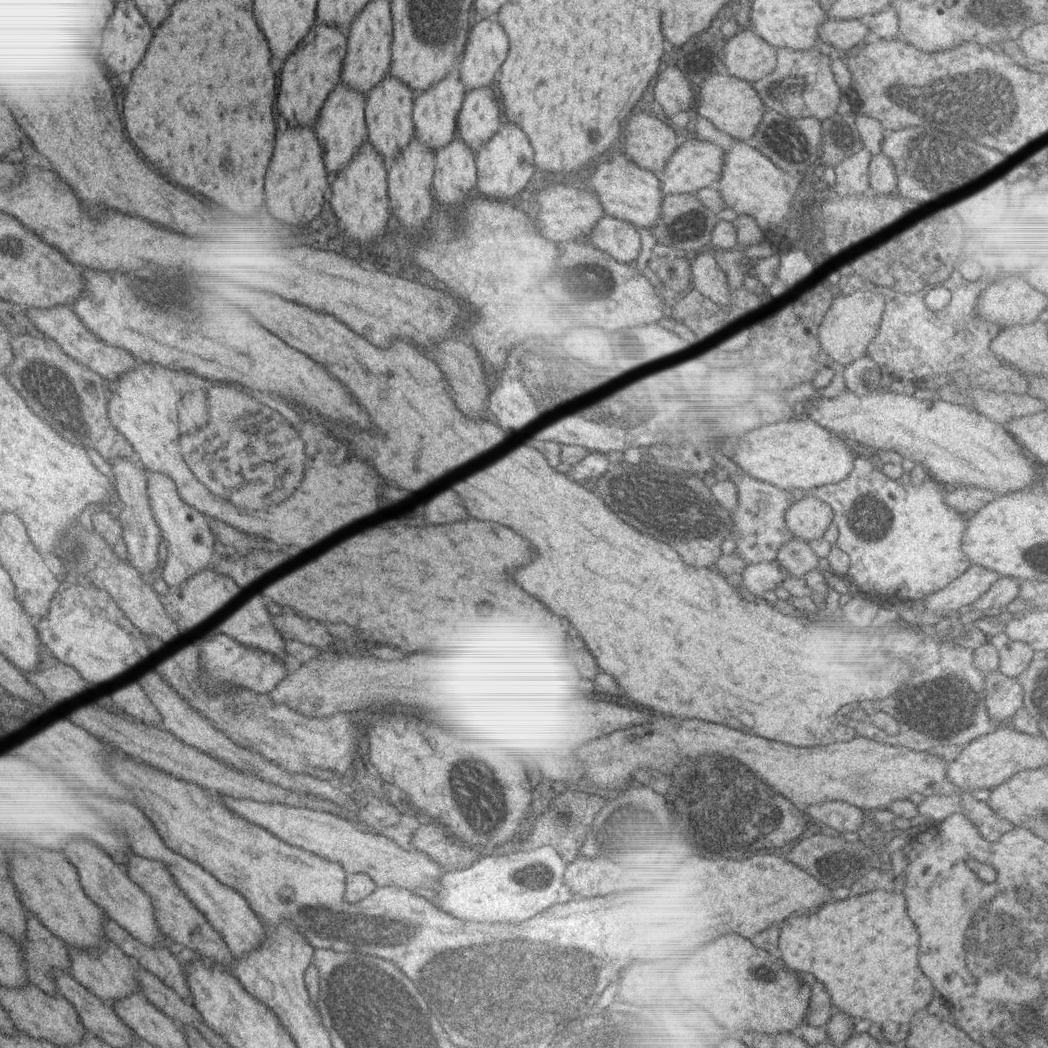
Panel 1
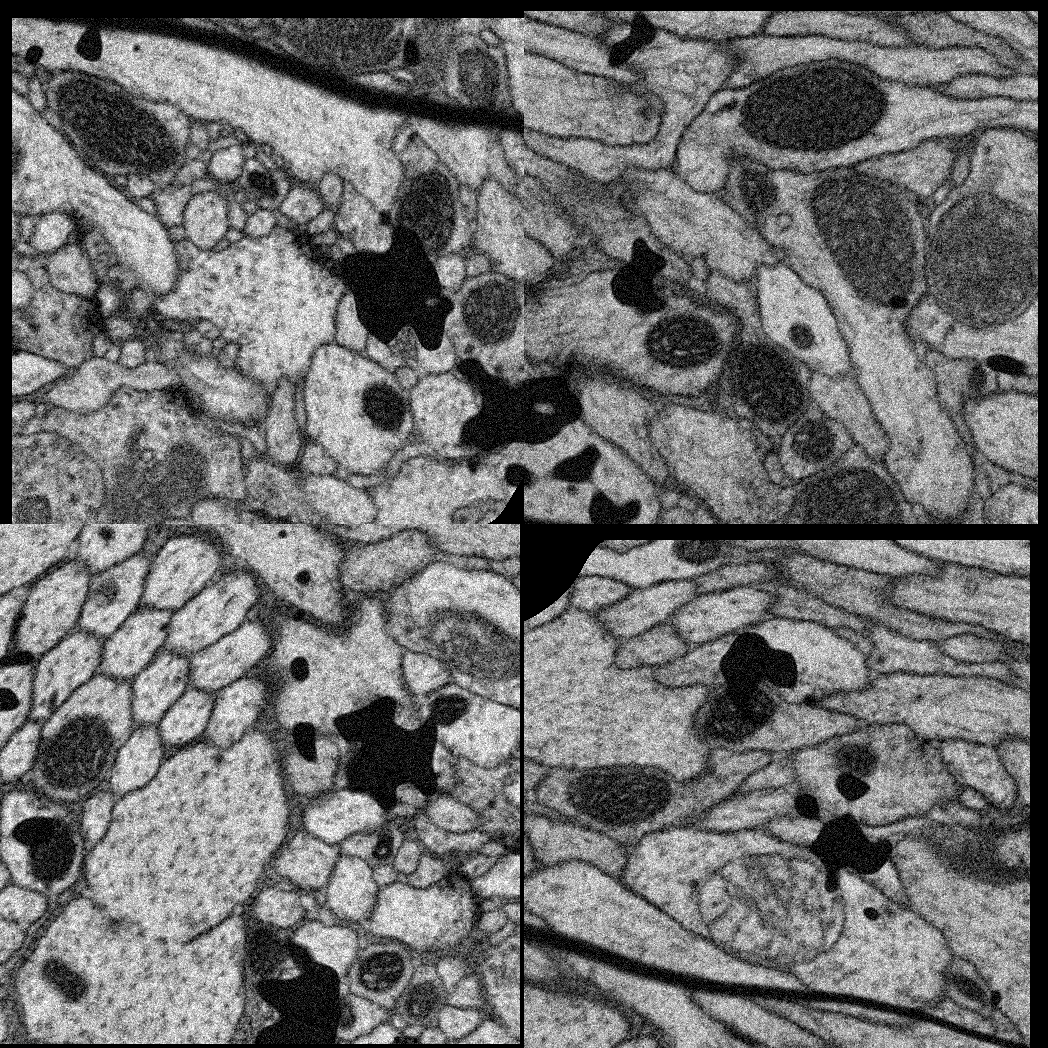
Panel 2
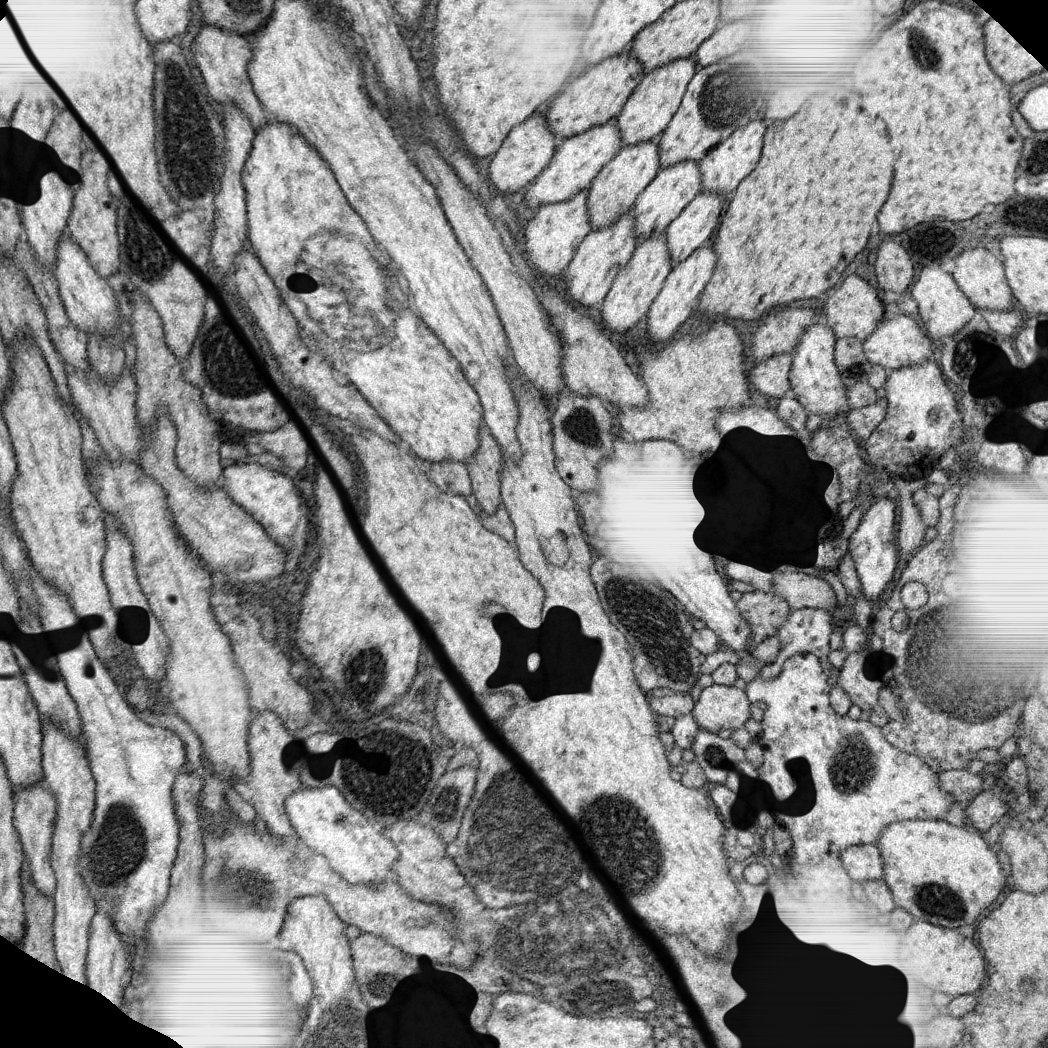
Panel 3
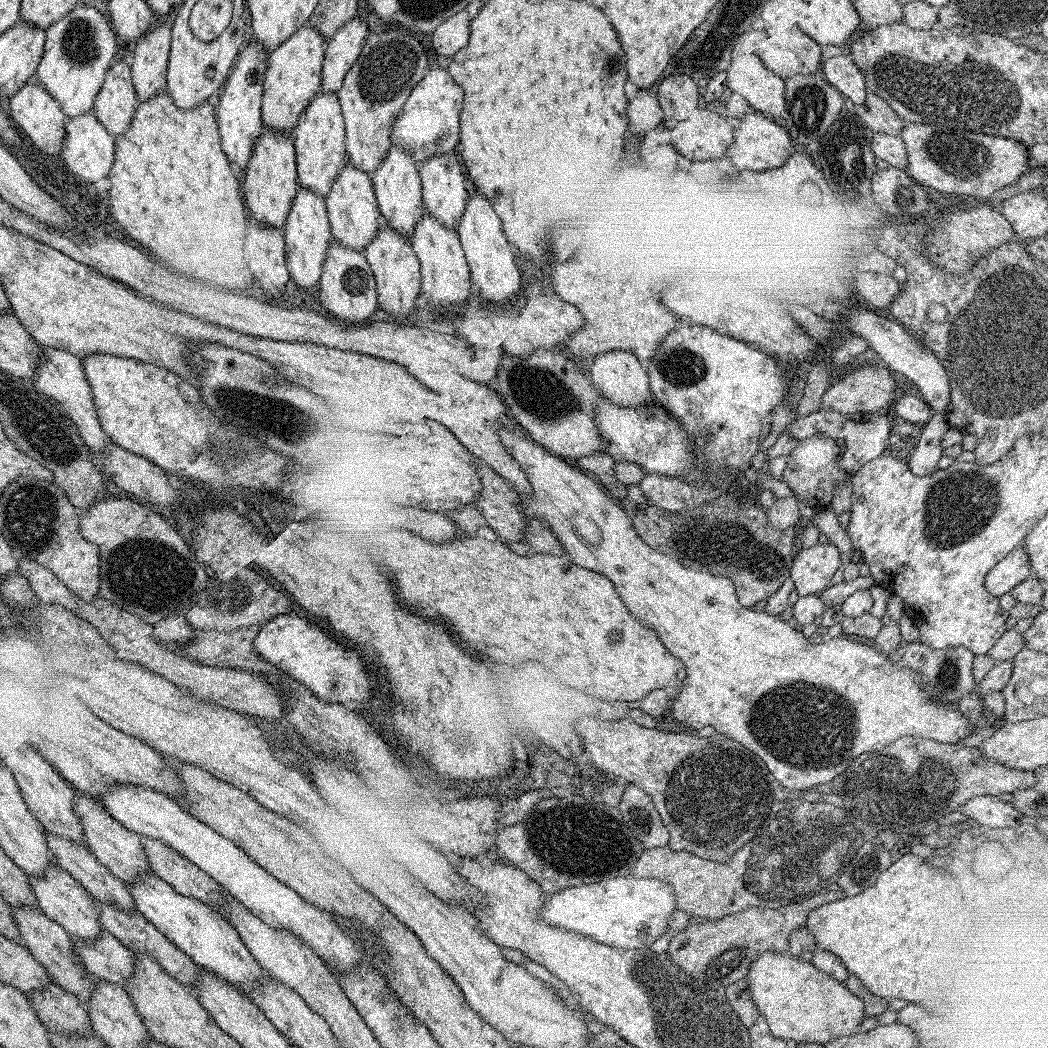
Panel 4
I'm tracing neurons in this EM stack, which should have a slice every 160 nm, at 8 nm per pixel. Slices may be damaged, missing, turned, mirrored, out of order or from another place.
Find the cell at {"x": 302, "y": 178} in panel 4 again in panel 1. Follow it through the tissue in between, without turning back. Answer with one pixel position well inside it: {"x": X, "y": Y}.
{"x": 368, "y": 39}

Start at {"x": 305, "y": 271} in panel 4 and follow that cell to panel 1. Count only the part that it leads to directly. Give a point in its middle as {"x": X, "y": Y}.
{"x": 340, "y": 128}

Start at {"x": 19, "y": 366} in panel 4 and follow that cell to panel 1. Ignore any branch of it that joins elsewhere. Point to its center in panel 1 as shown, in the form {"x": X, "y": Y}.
{"x": 59, "y": 323}

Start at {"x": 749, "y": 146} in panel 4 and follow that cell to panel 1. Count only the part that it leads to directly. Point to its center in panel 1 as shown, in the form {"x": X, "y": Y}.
{"x": 696, "y": 164}

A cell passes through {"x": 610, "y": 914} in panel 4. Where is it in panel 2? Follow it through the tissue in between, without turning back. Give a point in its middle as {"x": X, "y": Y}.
{"x": 798, "y": 317}

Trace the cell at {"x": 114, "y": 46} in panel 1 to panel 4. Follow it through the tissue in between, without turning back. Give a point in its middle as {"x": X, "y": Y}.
{"x": 89, "y": 150}

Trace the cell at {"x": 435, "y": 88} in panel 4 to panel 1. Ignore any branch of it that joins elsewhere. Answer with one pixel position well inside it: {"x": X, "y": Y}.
{"x": 487, "y": 46}

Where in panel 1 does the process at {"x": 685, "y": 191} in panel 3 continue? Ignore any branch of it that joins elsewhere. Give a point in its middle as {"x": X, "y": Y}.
{"x": 435, "y": 113}

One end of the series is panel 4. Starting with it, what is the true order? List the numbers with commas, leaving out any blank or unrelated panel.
4, 3, 2, 1

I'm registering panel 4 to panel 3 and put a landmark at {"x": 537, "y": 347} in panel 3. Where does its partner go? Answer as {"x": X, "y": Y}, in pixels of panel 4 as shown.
{"x": 412, "y": 354}

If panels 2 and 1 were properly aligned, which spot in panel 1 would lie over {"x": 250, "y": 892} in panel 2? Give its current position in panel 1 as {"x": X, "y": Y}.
{"x": 651, "y": 86}

